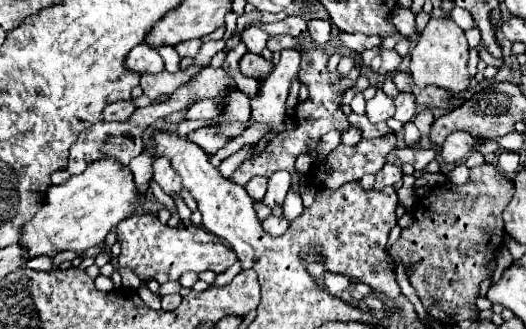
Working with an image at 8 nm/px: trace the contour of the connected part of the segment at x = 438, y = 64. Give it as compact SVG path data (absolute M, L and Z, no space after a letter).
M432 18L428 26L418 36L412 52L410 52L410 76L418 88L438 86L452 94L458 94L468 88L470 74L468 74L468 42L464 30L456 26L450 18Z

